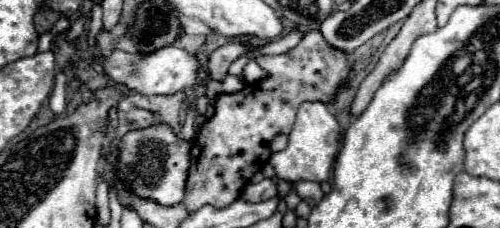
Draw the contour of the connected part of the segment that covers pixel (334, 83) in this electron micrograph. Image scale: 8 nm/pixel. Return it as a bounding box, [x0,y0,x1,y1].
[184,30,350,212]

